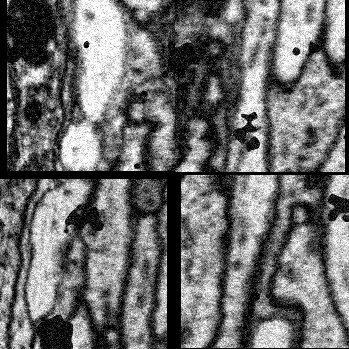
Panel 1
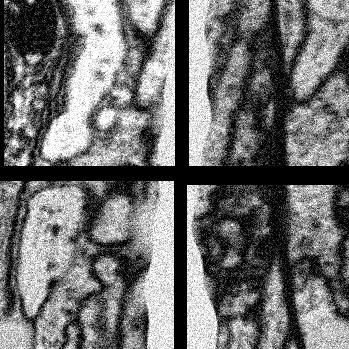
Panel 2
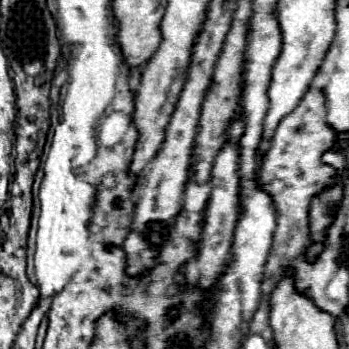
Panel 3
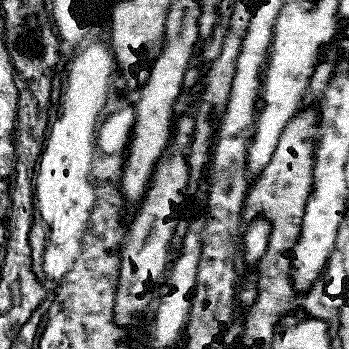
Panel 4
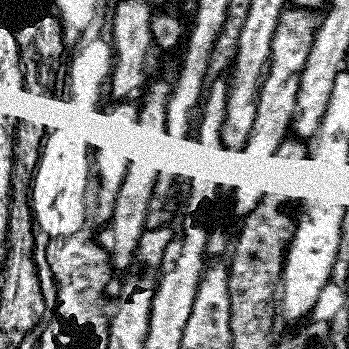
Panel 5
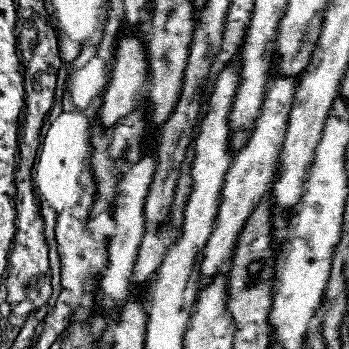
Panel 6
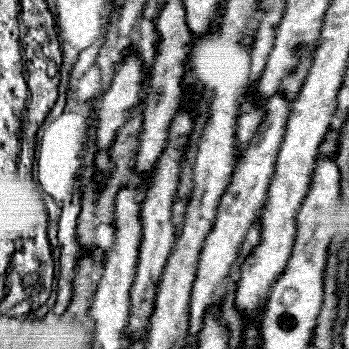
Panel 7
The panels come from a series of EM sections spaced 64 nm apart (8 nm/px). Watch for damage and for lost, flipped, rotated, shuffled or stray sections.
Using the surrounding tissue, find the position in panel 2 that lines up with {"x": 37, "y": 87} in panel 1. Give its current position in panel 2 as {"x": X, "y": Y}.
{"x": 30, "y": 80}

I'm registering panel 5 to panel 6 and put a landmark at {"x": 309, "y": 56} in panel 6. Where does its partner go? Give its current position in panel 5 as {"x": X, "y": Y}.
{"x": 312, "y": 41}

